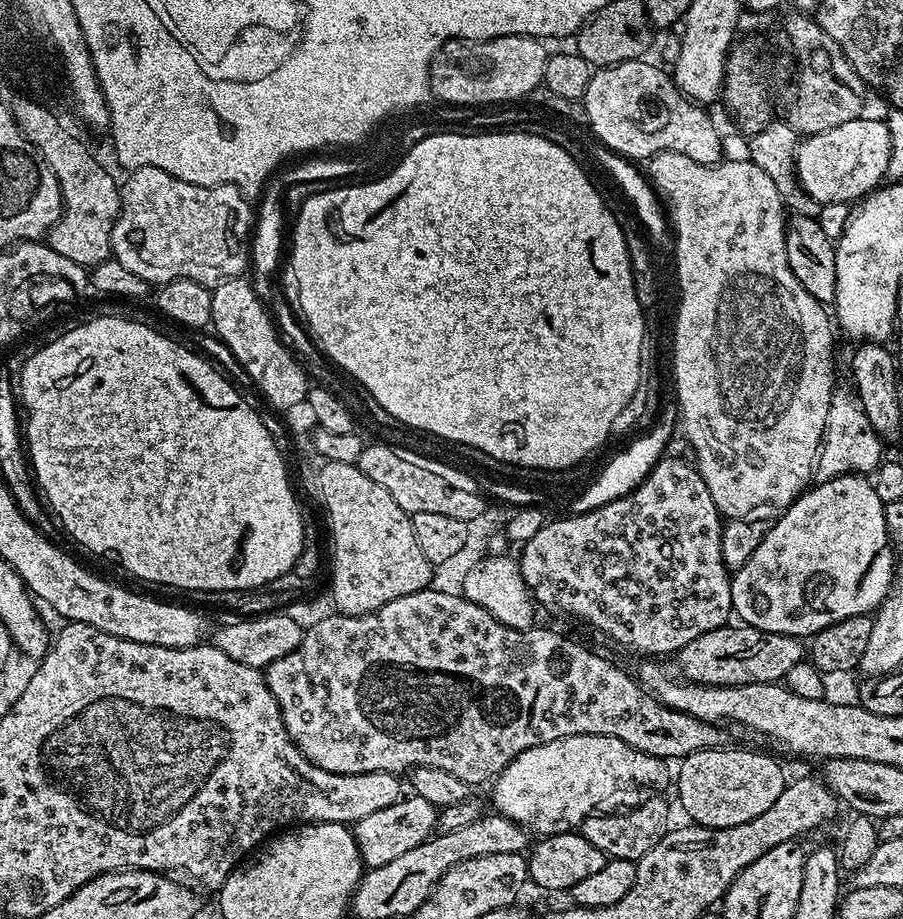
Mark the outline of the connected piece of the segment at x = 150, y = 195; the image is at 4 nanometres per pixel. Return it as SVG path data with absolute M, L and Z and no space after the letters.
M154 166L133 168L120 188L120 213L112 224L112 256L126 270L138 274L149 285L159 286L179 276L199 284L215 286L224 280L243 277L250 268L249 245L253 236L254 208L249 197L234 184L212 188L187 184Z

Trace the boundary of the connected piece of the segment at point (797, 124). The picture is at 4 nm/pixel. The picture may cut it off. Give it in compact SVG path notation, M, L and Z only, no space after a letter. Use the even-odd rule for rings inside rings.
M792 14L784 24L784 32L788 35L788 44L792 47L790 52L795 59L796 101L786 115L793 130L807 138L834 126L842 126L842 122L861 119L866 85L862 78L858 78L854 66L850 66L838 42L834 42L834 38L830 38L815 19L804 14Z

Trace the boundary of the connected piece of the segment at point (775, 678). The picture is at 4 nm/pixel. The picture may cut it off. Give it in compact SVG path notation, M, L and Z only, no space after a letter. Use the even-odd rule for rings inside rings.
M747 626L732 627L710 630L680 649L678 659L684 663L682 672L687 679L696 684L735 688L743 684L771 684L783 681L783 676L794 671L799 666L800 659L805 659L805 645L795 636L763 632Z

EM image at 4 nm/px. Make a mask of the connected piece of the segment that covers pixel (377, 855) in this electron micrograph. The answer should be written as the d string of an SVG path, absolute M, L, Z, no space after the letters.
M408 794L398 802L382 810L374 810L374 814L366 814L366 818L356 821L354 835L360 856L364 860L364 867L370 869L386 866L386 862L406 854L406 850L414 850L422 842L426 842L437 828L438 809L426 802L426 798Z

